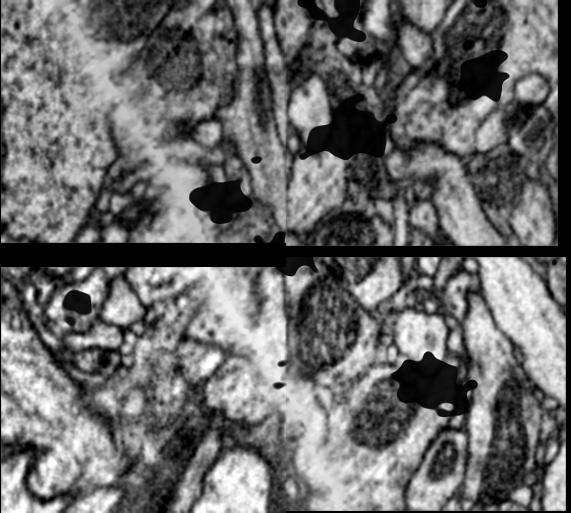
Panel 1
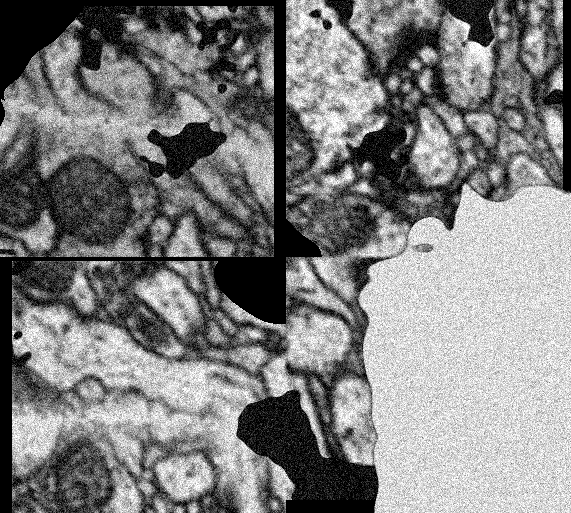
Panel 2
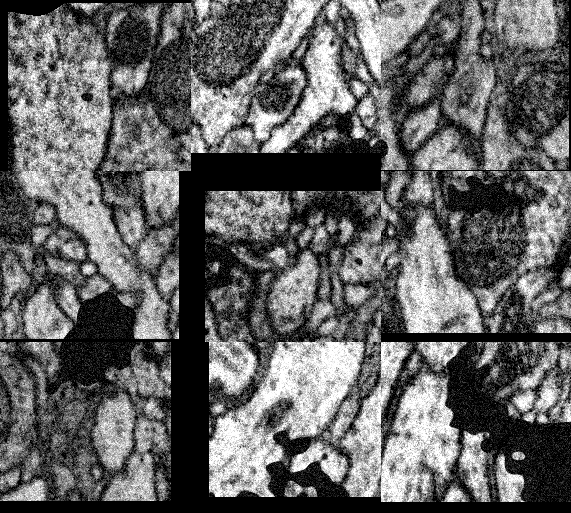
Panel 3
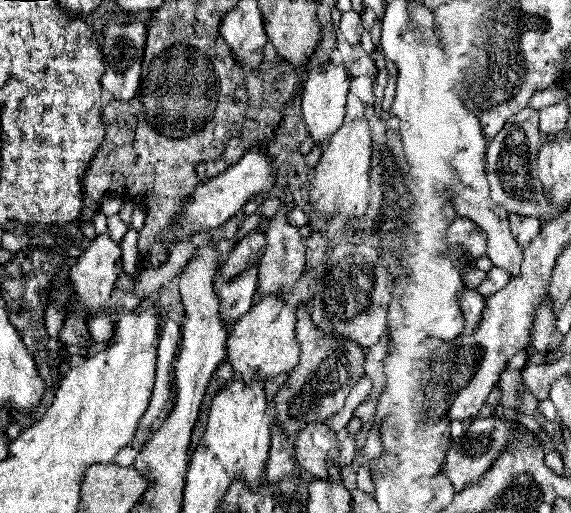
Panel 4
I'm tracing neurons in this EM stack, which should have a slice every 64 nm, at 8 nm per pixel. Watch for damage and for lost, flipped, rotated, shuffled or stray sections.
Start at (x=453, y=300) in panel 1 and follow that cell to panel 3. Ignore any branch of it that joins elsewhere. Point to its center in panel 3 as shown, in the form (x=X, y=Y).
(x=96, y=287)

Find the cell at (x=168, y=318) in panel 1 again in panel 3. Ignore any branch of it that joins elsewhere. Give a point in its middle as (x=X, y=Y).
(x=373, y=335)

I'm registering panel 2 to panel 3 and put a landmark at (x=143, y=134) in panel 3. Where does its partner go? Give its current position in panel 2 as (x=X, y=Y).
(x=376, y=6)

